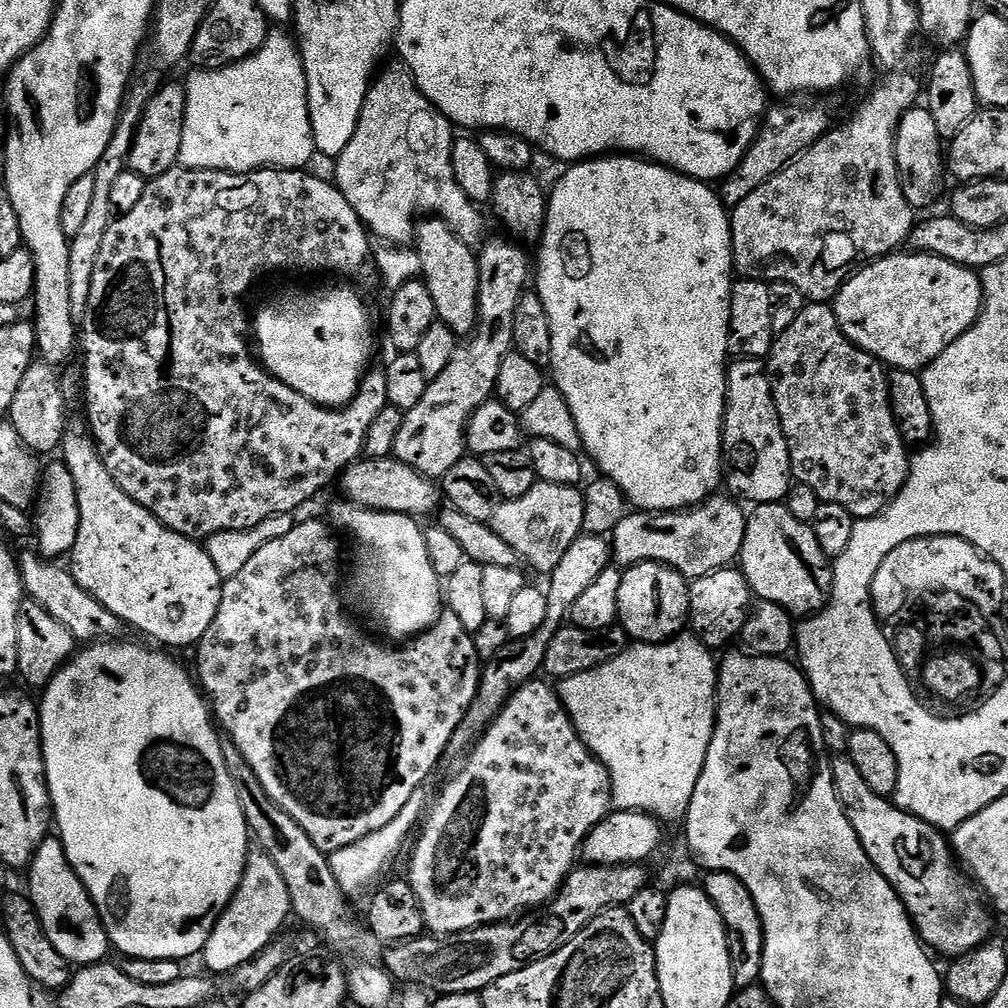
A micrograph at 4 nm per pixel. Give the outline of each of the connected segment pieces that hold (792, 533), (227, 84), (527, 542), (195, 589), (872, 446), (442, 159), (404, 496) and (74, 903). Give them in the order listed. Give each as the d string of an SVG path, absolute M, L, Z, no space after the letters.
M787 503L758 504L747 513L746 538L738 567L756 600L774 602L794 618L807 618L822 611L832 597L833 561L822 554L811 524L798 522Z
M284 30L269 31L268 40L252 56L239 60L225 68L209 68L193 71L193 76L186 80L186 126L182 126L182 150L180 164L186 168L207 168L209 172L255 172L258 168L282 168L300 170L308 165L316 143L312 137L312 119L308 109L308 87L304 73L304 59L300 57L297 41L284 33Z
M538 482L522 498L501 502L490 523L494 534L503 538L525 565L528 563L534 571L550 574L562 562L562 554L566 554L570 542L582 535L583 510L584 493L579 487Z
M65 435L62 445L62 462L74 474L74 490L78 494L78 538L70 553L70 571L72 577L110 614L118 614L129 629L145 632L152 641L160 646L172 648L188 648L200 643L200 639L210 630L210 622L214 622L214 614L218 614L218 606L222 598L224 585L218 570L214 570L214 562L210 562L207 551L189 536L178 534L166 527L161 520L154 518L150 510L146 510L134 498L130 498L110 478L110 470L100 457L100 449L91 435Z
M808 302L805 303L802 314L798 314L798 318L794 318L794 323L785 332L779 333L776 339L772 341L772 352L766 358L766 367L768 369L768 380L772 384L772 397L776 403L780 425L790 450L790 462L792 463L795 483L810 486L810 490L814 490L814 494L818 494L820 501L834 506L843 506L845 510L850 510L850 514L857 520L865 520L884 511L891 504L892 499L902 490L902 486L908 477L910 463L909 445L904 443L902 434L894 422L885 365L881 364L875 356L863 352L854 342L850 342L850 338L846 338L846 334L838 326L836 309L831 303Z
M402 62L395 63L389 68L381 67L378 75L368 85L354 138L350 138L350 146L346 146L346 150L342 150L342 154L336 157L335 185L346 202L354 206L354 214L358 214L360 221L377 241L411 245L414 240L414 221L417 218L435 218L448 223L458 238L475 245L486 236L484 216L478 205L466 198L462 186L458 186L458 178L454 178L454 125L420 92L412 71Z
M392 456L374 458L373 460L361 458L350 465L340 476L338 489L345 501L365 508L371 512L393 512L413 518L420 516L435 517L442 508L442 488L435 480L428 476L418 474L406 462Z
M49 838L42 842L26 869L26 875L27 891L46 930L46 938L54 942L54 950L58 950L58 954L62 954L62 958L66 958L73 966L101 963L107 957L104 955L110 952L108 931L104 929L96 903L90 898L82 878L78 878L74 866L70 866L59 838Z

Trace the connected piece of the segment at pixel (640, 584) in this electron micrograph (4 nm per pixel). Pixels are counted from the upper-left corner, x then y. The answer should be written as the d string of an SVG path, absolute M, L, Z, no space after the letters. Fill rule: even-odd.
M634 564L623 569L622 586L618 590L618 624L633 641L642 644L662 644L681 635L688 624L689 581L664 564Z

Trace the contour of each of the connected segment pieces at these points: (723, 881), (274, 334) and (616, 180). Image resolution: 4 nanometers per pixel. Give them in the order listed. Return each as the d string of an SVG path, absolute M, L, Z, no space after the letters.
M708 872L702 881L704 893L714 902L718 914L722 914L724 929L728 935L730 950L730 970L732 982L737 989L753 987L760 979L762 958L764 957L764 927L758 914L758 906L754 906L754 898L750 898L750 890L742 886L738 878L729 872Z
M340 282L337 288L324 288L321 292L300 292L296 301L272 304L254 316L254 344L260 363L270 375L290 386L290 390L310 398L310 402L321 404L323 408L342 408L349 404L373 363L372 316L363 298L348 284L351 283Z
M605 154L605 155L603 155L603 156L601 156L601 157L599 157L599 158L593 158L593 159L590 159L590 160L582 160L582 161L579 161L579 162L576 162L576 163L573 163L573 164L572 164L572 165L571 165L571 167L569 167L569 168L572 168L572 169L570 169L570 170L569 170L569 172L568 172L568 173L566 173L566 174L565 174L565 176L564 176L564 177L562 177L562 178L561 178L561 180L560 180L560 181L558 181L558 182L557 182L557 184L556 184L556 189L554 189L554 190L553 190L553 192L552 192L552 189L551 189L551 192L550 192L550 195L549 195L549 196L548 196L548 217L547 217L547 218L546 218L546 222L545 222L545 223L544 223L544 234L543 234L543 236L541 236L541 237L540 237L540 239L539 239L539 241L538 241L538 249L539 249L539 248L540 248L540 269L538 269L538 270L537 270L537 272L536 272L536 269L535 269L535 272L534 272L534 291L536 291L536 293L538 293L538 295L540 295L540 297L541 297L541 298L542 298L542 306L546 306L546 318L550 318L550 346L551 346L551 347L552 347L552 366L551 366L551 369L550 369L550 376L551 376L551 379L552 379L552 376L553 376L553 378L554 378L554 379L556 379L556 380L553 380L553 381L554 381L554 386L555 386L555 387L556 387L556 388L557 388L557 390L558 390L558 391L559 391L559 392L560 392L560 393L562 393L562 395L563 395L563 396L564 396L564 397L565 397L565 398L566 398L566 402L570 402L570 414L574 414L574 422L578 422L578 434L579 434L579 435L580 435L580 437L581 437L581 438L582 438L582 442L583 442L583 443L584 443L584 446L583 446L583 451L584 451L584 452L585 452L585 453L587 453L587 452L589 452L589 454L590 454L590 455L592 455L592 460L593 460L593 462L594 462L594 463L596 463L596 464L597 464L597 466L598 466L598 467L600 467L600 468L601 468L601 470L602 470L602 471L604 471L604 472L601 472L601 473L603 473L603 475L604 475L604 476L605 476L605 477L607 477L607 479L609 479L609 480L612 480L612 481L613 481L613 482L614 482L614 483L616 483L616 484L617 484L617 485L618 485L618 487L619 487L619 488L620 488L620 489L621 489L621 491L623 491L623 492L624 492L624 497L625 497L625 499L626 499L626 500L627 500L627 503L628 503L628 504L629 504L629 505L631 505L631 507L632 507L632 508L633 508L633 509L636 509L636 510L643 510L643 511L646 511L646 512L678 512L678 511L681 511L681 510L687 510L687 509L689 509L689 508L691 508L691 507L693 507L693 506L695 506L695 505L697 505L697 504L703 504L703 503L704 503L704 501L705 501L705 500L707 500L707 499L708 499L708 497L709 497L709 496L711 496L711 495L713 495L713 493L715 493L715 492L716 492L716 491L717 491L717 489L719 489L719 488L716 488L716 487L718 487L718 486L719 486L719 487L721 487L721 484L722 484L722 457L723 457L723 455L724 455L724 437L723 437L723 434L724 434L724 399L725 399L725 398L726 398L726 378L727 378L727 377L728 377L728 366L729 366L729 363L730 363L730 353L729 353L729 351L728 351L728 331L729 331L729 330L730 330L730 294L731 294L731 293L732 293L732 286L733 286L733 283L734 283L734 269L733 269L733 267L732 267L732 225L731 225L731 223L730 223L730 212L729 212L729 209L727 209L727 208L725 208L725 207L724 207L724 202L723 202L723 200L721 200L721 199L720 199L720 197L719 197L719 195L717 195L717 193L716 193L716 192L715 192L715 191L713 191L713 189L712 189L712 192L711 192L711 190L710 190L710 189L708 189L708 188L711 188L711 187L709 187L709 185L708 185L708 184L707 184L707 183L705 183L705 181L703 181L703 180L694 180L694 179L692 179L692 177L691 177L691 176L681 176L681 175L680 175L680 173L678 173L678 172L673 172L673 171L672 171L672 169L671 169L671 168L665 168L665 167L664 167L664 165L663 165L663 164L657 164L657 163L655 163L655 162L653 162L653 161L651 161L651 160L646 160L646 159L643 159L643 158L637 158L637 157L635 157L635 156L633 156L633 155L631 155L631 154Z

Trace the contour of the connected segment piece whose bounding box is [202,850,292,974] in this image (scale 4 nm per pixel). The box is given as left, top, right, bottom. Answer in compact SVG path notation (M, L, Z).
M249 851L242 882L234 898L218 918L210 938L206 938L202 961L204 960L205 966L209 968L207 971L232 974L243 964L249 964L254 957L260 955L277 939L276 931L290 920L291 910L290 890L286 890L286 882L278 866L270 862L265 852Z

